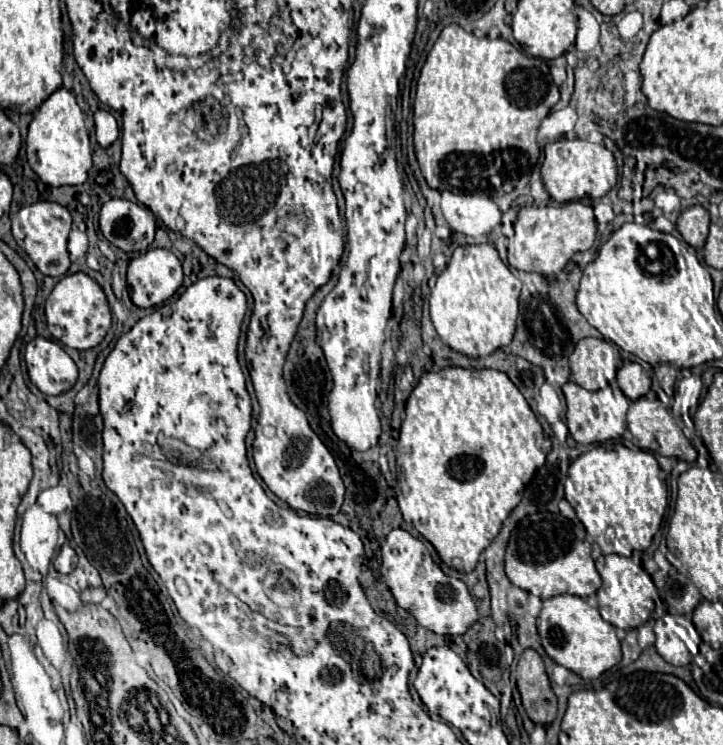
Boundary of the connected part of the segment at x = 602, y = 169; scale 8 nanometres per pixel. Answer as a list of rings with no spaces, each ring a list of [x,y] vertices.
[[[557,140],[545,146],[545,160],[541,165],[541,178],[547,192],[555,202],[571,202],[581,198],[597,200],[605,196],[617,182],[617,164],[613,154],[603,144],[589,140]]]

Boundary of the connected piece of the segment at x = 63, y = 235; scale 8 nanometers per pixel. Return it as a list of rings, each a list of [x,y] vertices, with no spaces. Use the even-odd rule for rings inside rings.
[[[37,202],[21,208],[13,218],[13,238],[33,260],[37,270],[45,276],[63,276],[71,262],[67,252],[67,236],[71,230],[71,214],[65,206],[55,202]]]

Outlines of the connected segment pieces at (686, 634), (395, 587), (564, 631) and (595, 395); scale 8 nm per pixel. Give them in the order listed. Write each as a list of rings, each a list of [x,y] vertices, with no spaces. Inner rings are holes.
[[[662,603],[656,605],[654,612],[657,618],[661,618],[656,620],[653,626],[657,636],[657,652],[665,662],[673,666],[687,666],[699,653],[702,640],[692,620],[683,615],[666,614]]]
[[[391,530],[383,550],[381,576],[383,582],[391,588],[397,604],[417,618],[421,626],[435,634],[455,636],[465,634],[477,620],[477,608],[469,594],[469,588],[459,578],[449,578],[429,556],[425,544],[413,538],[407,530]]]
[[[561,594],[543,600],[543,608],[537,620],[537,630],[545,652],[571,672],[595,680],[621,660],[621,644],[615,636],[615,628],[605,622],[597,608],[591,608],[583,598]]]
[[[567,382],[563,386],[565,402],[567,402],[567,414],[565,414],[565,424],[569,428],[569,434],[579,442],[579,444],[593,444],[593,442],[605,442],[611,438],[623,436],[627,430],[626,415],[631,401],[621,392],[608,386],[597,392],[583,390],[575,382]]]

